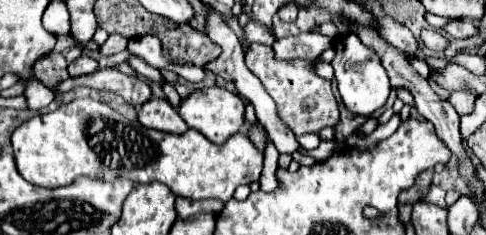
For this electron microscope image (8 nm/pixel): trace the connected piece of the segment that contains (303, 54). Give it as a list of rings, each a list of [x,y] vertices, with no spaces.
[[[300,33],[296,37],[276,39],[272,47],[278,59],[314,61],[332,47],[332,37],[326,37],[322,33]]]

